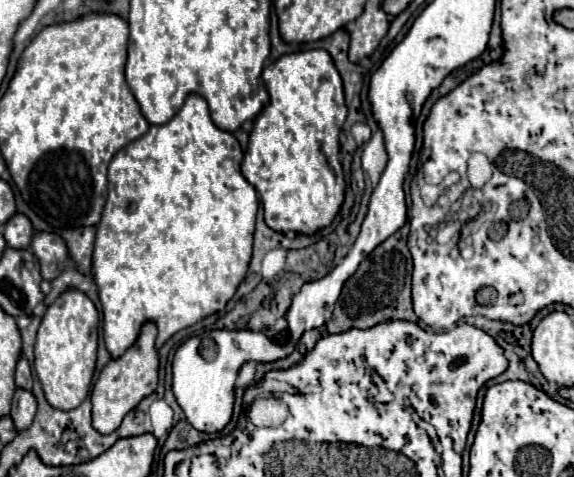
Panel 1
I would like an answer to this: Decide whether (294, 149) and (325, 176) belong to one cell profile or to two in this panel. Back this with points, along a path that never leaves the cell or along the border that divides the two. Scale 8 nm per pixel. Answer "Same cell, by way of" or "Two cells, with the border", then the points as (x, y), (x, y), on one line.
Same cell, by way of (308, 146)

